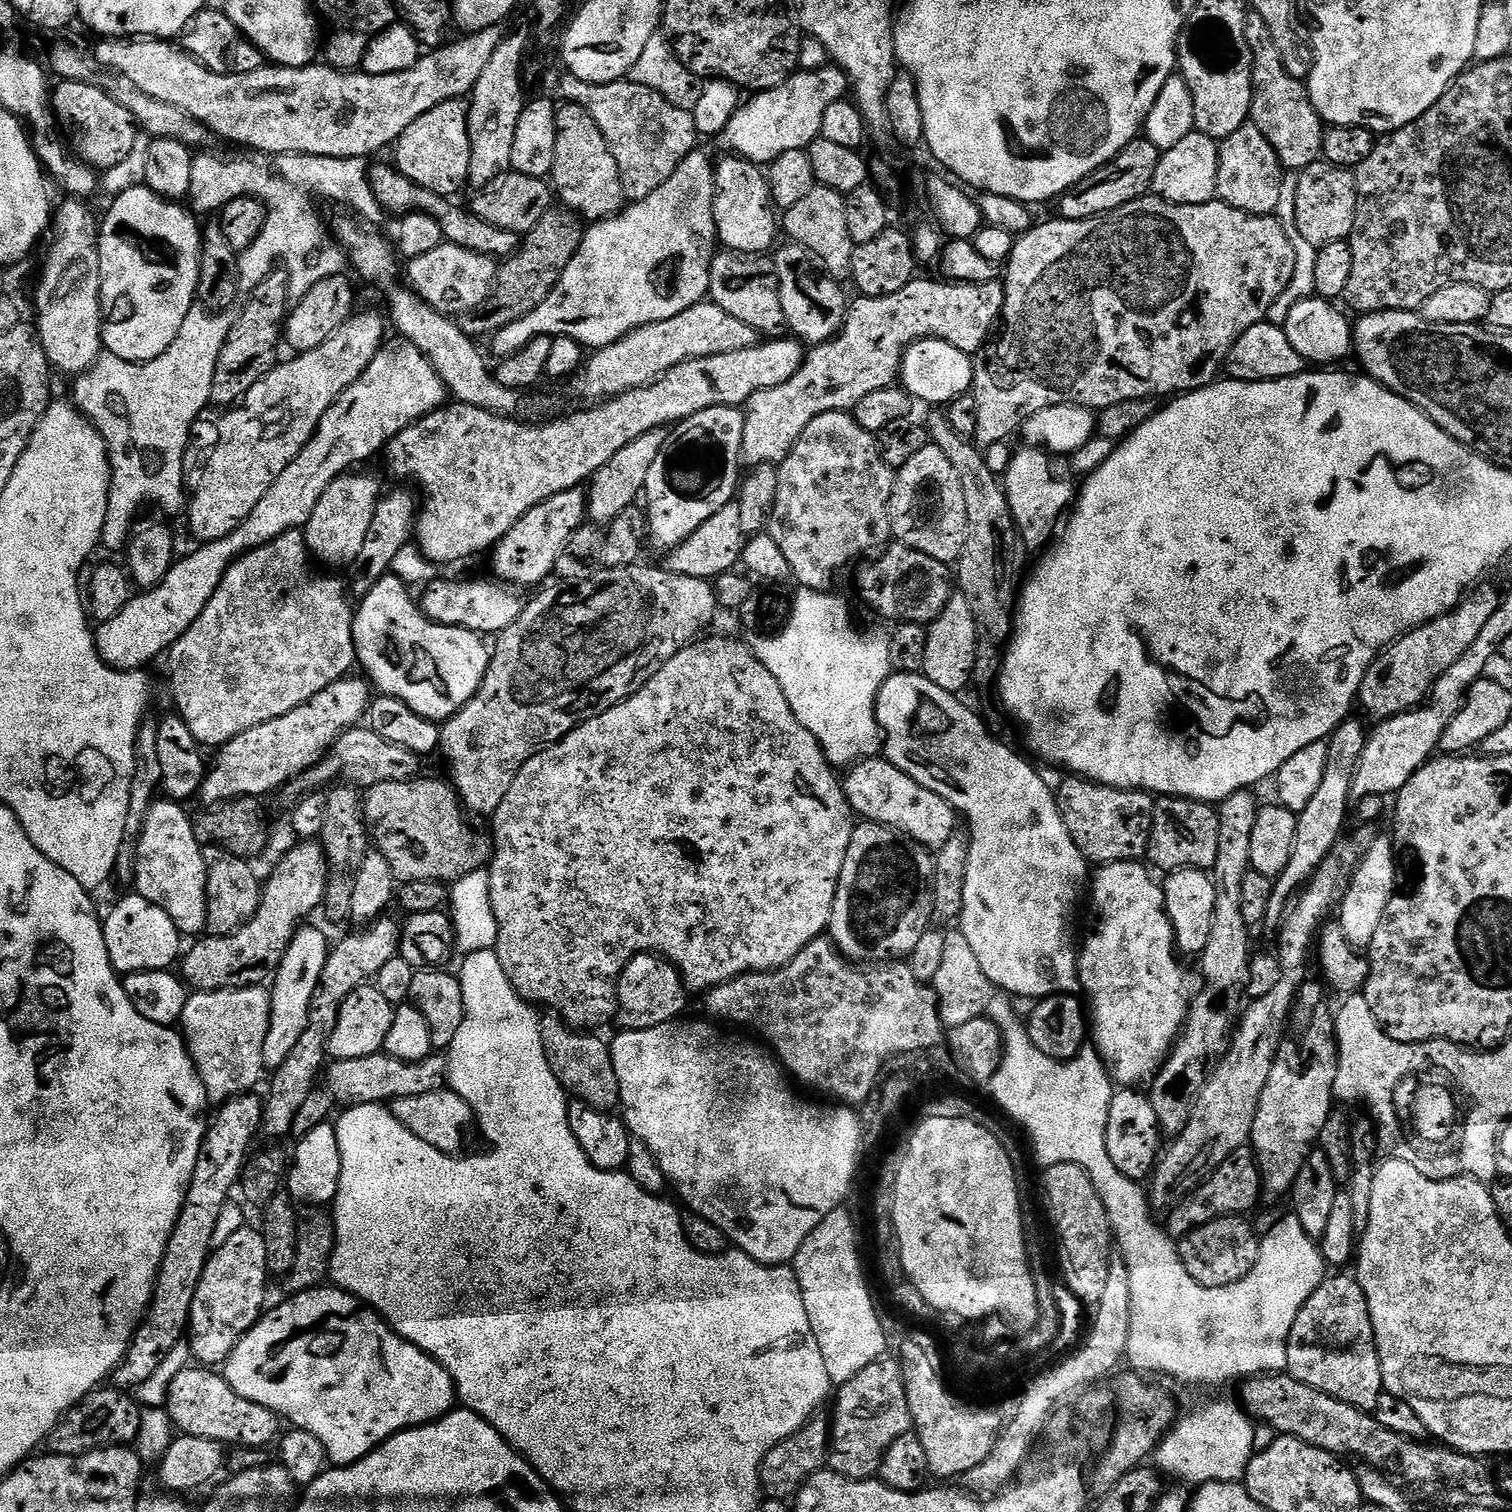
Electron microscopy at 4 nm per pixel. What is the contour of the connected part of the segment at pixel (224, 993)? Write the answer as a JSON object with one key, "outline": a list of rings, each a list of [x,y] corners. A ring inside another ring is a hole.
{"outline":[[[264,986],[219,988],[213,992],[196,990],[189,995],[179,1023],[184,1024],[184,1028],[182,1027],[184,1043],[188,1046],[192,1061],[196,1063],[196,1069],[202,1078],[209,1101],[223,1102],[229,1100],[231,1096],[251,1093],[255,1089],[252,1087],[260,1079],[261,1081],[265,1079],[266,1069],[262,1058],[262,1046],[266,1046],[266,1034],[270,1030],[271,1009],[272,994]]]}

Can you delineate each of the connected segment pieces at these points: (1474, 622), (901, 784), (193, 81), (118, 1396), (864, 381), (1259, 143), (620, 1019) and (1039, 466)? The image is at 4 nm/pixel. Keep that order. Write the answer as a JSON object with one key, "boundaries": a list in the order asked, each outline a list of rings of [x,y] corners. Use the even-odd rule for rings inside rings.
{"boundaries":[[[[1484,587],[1471,589],[1452,611],[1412,629],[1377,656],[1364,675],[1358,693],[1359,707],[1364,707],[1373,716],[1373,721],[1389,720],[1391,716],[1409,712],[1423,704],[1438,678],[1442,678],[1442,674],[1446,674],[1446,670],[1450,670],[1450,666],[1470,650],[1478,634],[1482,634],[1482,626],[1486,626],[1494,610],[1498,610],[1502,599],[1499,591],[1496,593],[1494,589]]],[[[887,758],[858,760],[847,772],[848,777],[845,775],[842,780],[844,793],[861,821],[892,828],[929,850],[946,846],[950,834],[958,830],[958,813],[952,804],[934,790],[926,790],[926,786],[914,782],[910,774],[898,770]]],[[[499,27],[487,28],[460,38],[464,40],[453,39],[443,48],[434,48],[421,55],[419,62],[410,70],[381,76],[369,76],[363,70],[341,70],[324,62],[313,62],[305,68],[265,66],[253,73],[229,75],[210,71],[185,52],[179,43],[164,38],[104,38],[99,41],[94,60],[101,69],[134,82],[142,94],[150,94],[150,98],[158,98],[162,102],[170,102],[170,106],[178,106],[178,110],[186,110],[186,114],[206,125],[219,139],[221,136],[232,144],[257,148],[260,151],[257,153],[271,154],[276,158],[287,154],[321,158],[333,156],[349,160],[355,156],[372,158],[387,144],[388,147],[395,145],[406,126],[422,118],[426,110],[434,110],[434,106],[443,100],[467,97],[478,78],[482,78],[482,70],[486,70],[490,54],[498,50],[502,39],[500,31]]],[[[102,1386],[86,1395],[64,1416],[45,1440],[51,1455],[84,1456],[97,1448],[128,1446],[141,1435],[141,1407],[126,1392],[111,1386]]],[[[917,278],[902,286],[898,294],[857,295],[855,299],[851,301],[848,314],[844,317],[844,324],[835,339],[809,347],[804,364],[798,370],[798,374],[790,378],[790,382],[758,390],[748,399],[740,451],[745,465],[779,465],[798,442],[802,430],[806,430],[806,426],[810,426],[814,418],[827,412],[848,412],[855,409],[856,404],[862,402],[862,398],[866,398],[866,394],[871,394],[873,390],[893,387],[897,383],[900,364],[904,361],[906,350],[918,340],[945,340],[950,342],[950,346],[958,346],[958,350],[976,354],[976,351],[987,342],[988,335],[990,340],[993,335],[992,327],[996,328],[1001,319],[1004,311],[1004,285],[999,279],[991,280],[988,284],[958,284],[945,282],[940,278],[937,280]]],[[[1249,122],[1219,141],[1219,146],[1217,197],[1251,216],[1273,215],[1284,196],[1286,169],[1266,135],[1256,124]]],[[[655,952],[639,953],[624,967],[619,980],[616,981],[616,1006],[618,1011],[614,1017],[615,1023],[620,1023],[621,1029],[634,1032],[654,1026],[662,1026],[663,1024],[671,1024],[679,1017],[676,1015],[684,1008],[684,996],[686,997],[684,982],[680,979],[680,973],[677,972],[672,961],[665,960],[663,956]]],[[[1024,446],[1024,449],[1009,462],[1008,473],[1003,473],[1002,476],[1012,517],[1019,531],[1020,539],[1027,547],[1029,544],[1032,548],[1041,547],[1040,549],[1043,549],[1053,539],[1052,527],[1055,526],[1056,519],[1060,515],[1063,517],[1074,504],[1074,488],[1072,492],[1071,482],[1059,480],[1052,473],[1052,464],[1048,459],[1050,456],[1047,451]]]]}

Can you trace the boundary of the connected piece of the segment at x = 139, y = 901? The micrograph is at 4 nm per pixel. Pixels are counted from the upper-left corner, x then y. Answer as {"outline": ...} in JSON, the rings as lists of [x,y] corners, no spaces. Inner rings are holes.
{"outline":[[[129,894],[124,896],[103,917],[106,950],[110,954],[110,962],[117,973],[129,972],[163,972],[173,967],[172,963],[182,956],[180,940],[182,934],[178,926],[174,926],[174,918],[162,910],[162,906],[154,906],[146,898]]]}

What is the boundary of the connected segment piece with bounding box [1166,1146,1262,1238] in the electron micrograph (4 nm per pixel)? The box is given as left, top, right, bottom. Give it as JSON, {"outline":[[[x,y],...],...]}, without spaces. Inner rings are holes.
{"outline":[[[1245,1146],[1234,1150],[1234,1154],[1229,1160],[1222,1162],[1222,1166],[1218,1166],[1196,1191],[1184,1197],[1167,1213],[1169,1216],[1166,1231],[1169,1236],[1179,1238],[1206,1222],[1217,1220],[1219,1216],[1248,1214],[1248,1211],[1256,1203],[1261,1203],[1261,1200],[1262,1185],[1260,1183],[1260,1168],[1256,1164],[1256,1154],[1251,1147]]]}

